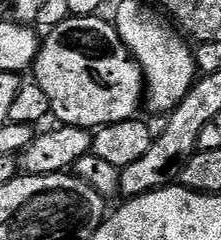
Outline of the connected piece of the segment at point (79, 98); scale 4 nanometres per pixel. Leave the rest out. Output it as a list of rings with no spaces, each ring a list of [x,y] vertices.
[[[68,16],[59,26],[48,29],[49,36],[40,41],[37,50],[37,61],[31,69],[35,82],[47,94],[50,113],[58,116],[60,123],[74,128],[96,130],[106,124],[132,120],[143,108],[143,77],[141,67],[133,61],[123,38],[119,38],[116,23],[101,20],[95,16]]]

